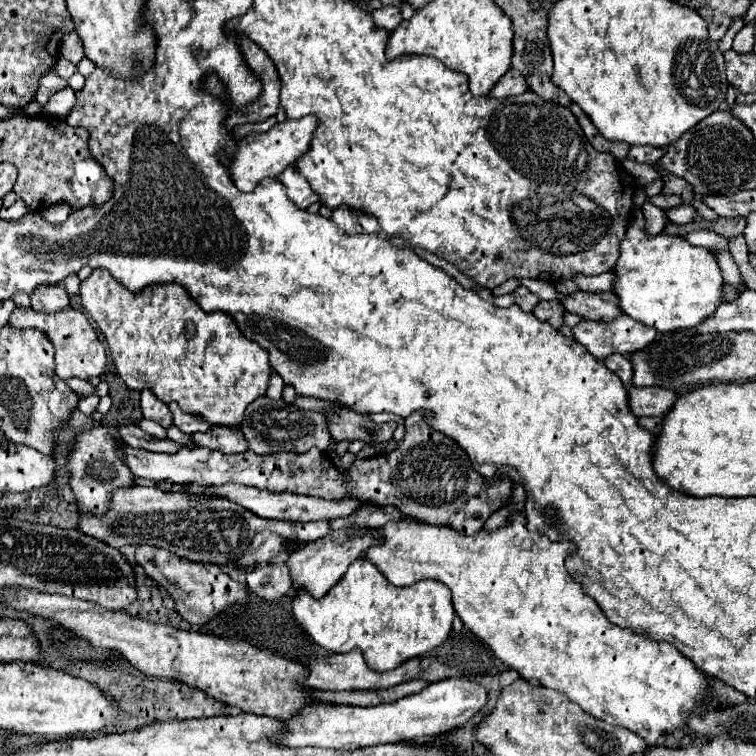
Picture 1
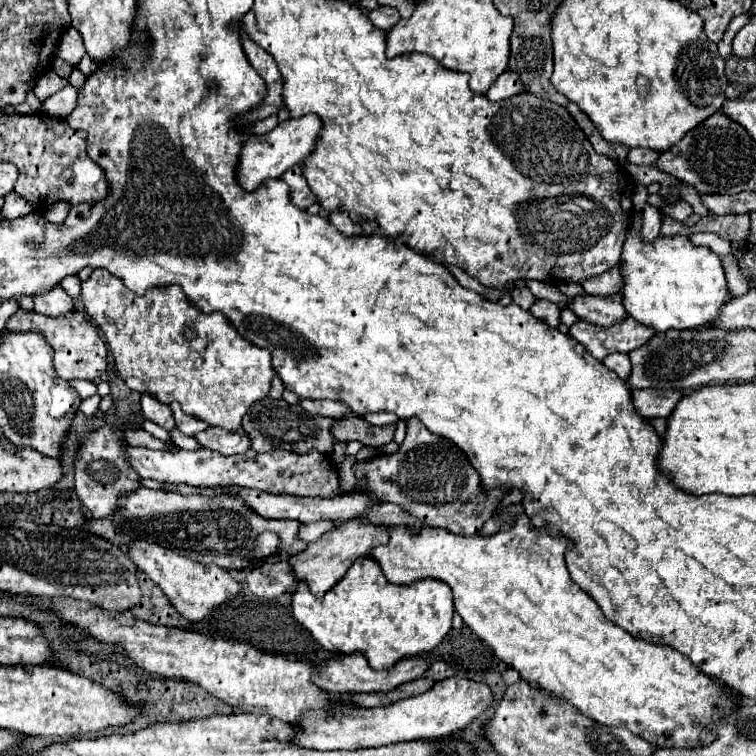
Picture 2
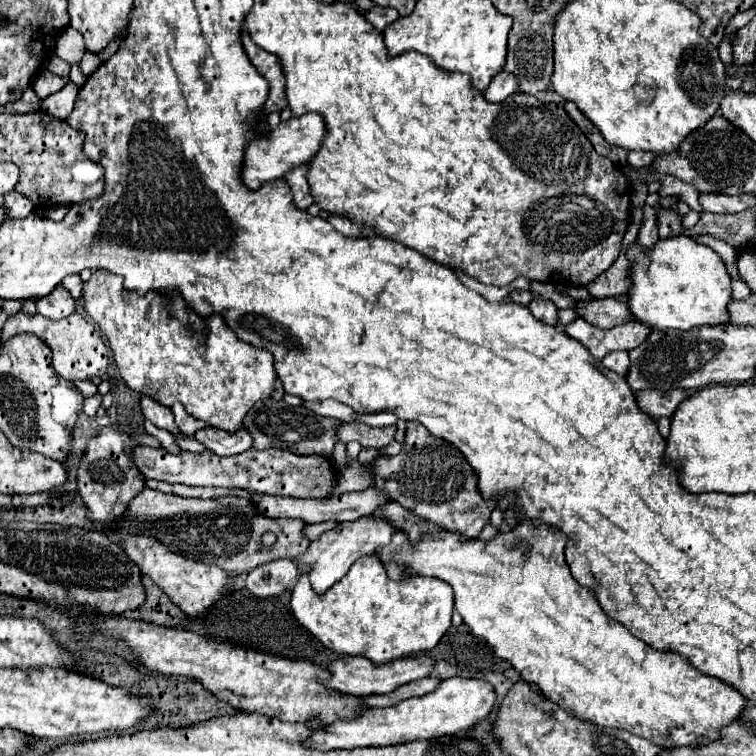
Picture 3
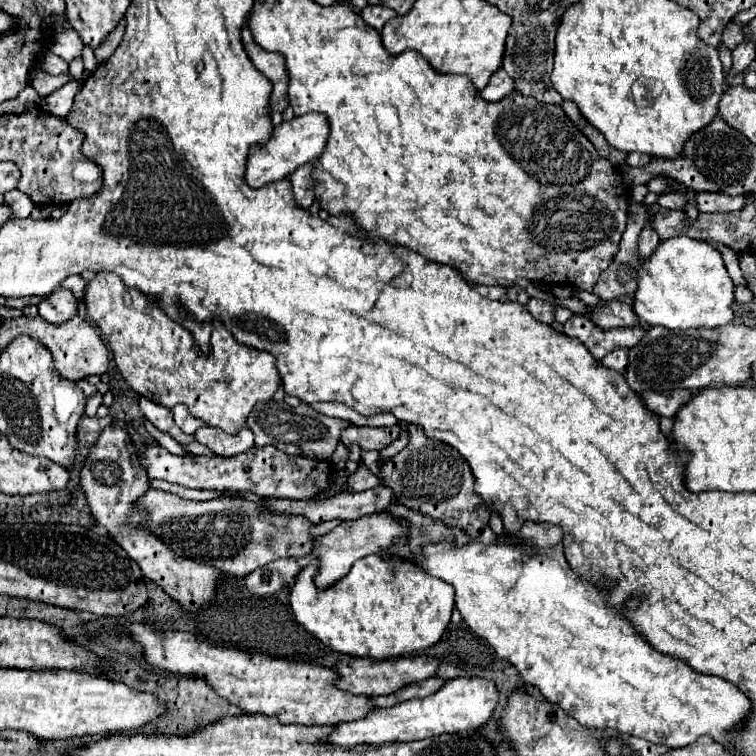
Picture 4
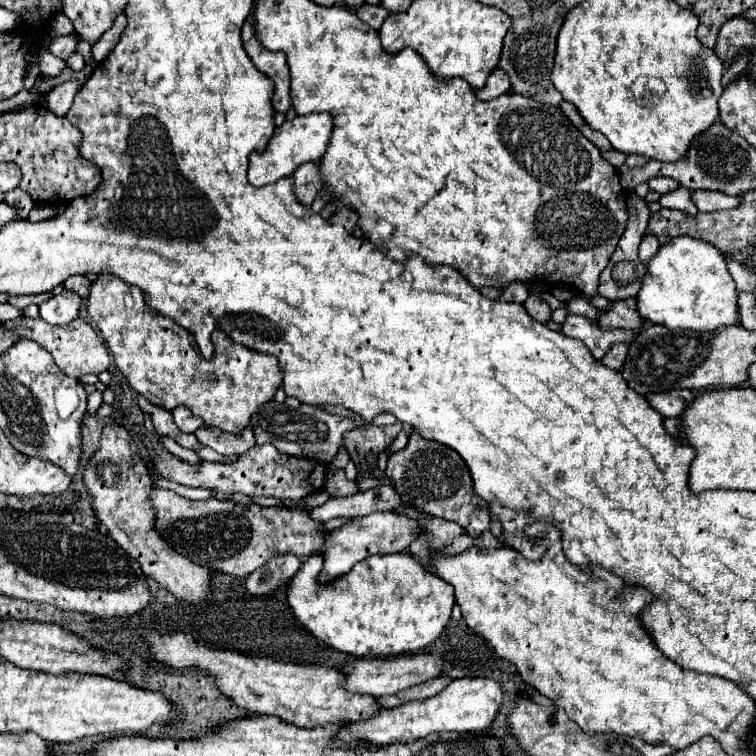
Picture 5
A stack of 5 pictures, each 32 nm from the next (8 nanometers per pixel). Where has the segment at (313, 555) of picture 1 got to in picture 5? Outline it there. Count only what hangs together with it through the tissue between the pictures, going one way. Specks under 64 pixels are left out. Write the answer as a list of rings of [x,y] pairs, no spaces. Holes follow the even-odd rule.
[[[374,512],[364,518],[344,522],[340,528],[328,532],[324,546],[318,550],[324,556],[324,566],[318,576],[318,582],[322,580],[320,584],[328,584],[328,582],[344,576],[346,572],[350,572],[350,568],[356,562],[360,562],[372,554],[402,552],[404,548],[408,548],[412,544],[412,540],[416,536],[418,536],[418,528],[416,528],[414,520],[410,520],[408,516],[396,514],[396,512]]]

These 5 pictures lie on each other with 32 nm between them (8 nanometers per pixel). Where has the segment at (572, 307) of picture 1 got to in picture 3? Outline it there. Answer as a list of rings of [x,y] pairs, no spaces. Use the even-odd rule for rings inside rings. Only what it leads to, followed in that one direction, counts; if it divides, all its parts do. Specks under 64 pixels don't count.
[[[624,296],[594,298],[590,302],[578,300],[576,314],[582,316],[584,320],[588,320],[590,324],[596,324],[598,328],[612,328],[616,324],[624,324],[624,322],[632,320],[632,314],[628,312]]]

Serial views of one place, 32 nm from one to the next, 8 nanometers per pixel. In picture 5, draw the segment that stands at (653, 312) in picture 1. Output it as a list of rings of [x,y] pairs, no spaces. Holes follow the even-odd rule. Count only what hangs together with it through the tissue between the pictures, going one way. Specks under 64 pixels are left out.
[[[680,236],[658,248],[656,256],[646,264],[646,274],[636,294],[636,310],[642,320],[662,324],[666,328],[708,330],[738,322],[738,290],[728,272],[722,252],[702,240]]]

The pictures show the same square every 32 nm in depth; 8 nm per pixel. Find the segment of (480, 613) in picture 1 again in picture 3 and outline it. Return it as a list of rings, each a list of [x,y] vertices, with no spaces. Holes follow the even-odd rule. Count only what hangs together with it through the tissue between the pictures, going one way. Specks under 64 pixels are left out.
[[[522,518],[516,528],[498,532],[492,540],[462,540],[458,534],[440,530],[434,536],[424,534],[416,544],[412,544],[404,530],[396,530],[392,542],[378,548],[376,556],[392,580],[434,576],[448,582],[454,588],[454,608],[470,630],[484,638],[498,658],[510,662],[524,682],[536,684],[542,694],[556,700],[556,704],[564,704],[582,720],[628,730],[662,748],[694,747],[700,737],[718,740],[720,728],[730,724],[734,716],[744,710],[744,696],[722,680],[696,672],[684,656],[670,650],[656,650],[634,638],[628,628],[616,620],[610,620],[594,594],[572,578],[564,560],[564,546],[566,536],[562,532],[554,532],[548,524],[534,526],[528,518]]]

